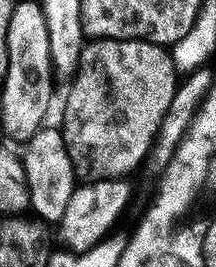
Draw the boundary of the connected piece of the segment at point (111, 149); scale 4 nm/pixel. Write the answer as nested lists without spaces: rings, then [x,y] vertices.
[[[92,39],[84,42],[83,52],[67,100],[63,103],[63,123],[61,130],[69,161],[73,161],[76,180],[83,183],[96,183],[102,179],[122,179],[130,176],[130,171],[152,150],[159,138],[161,121],[173,101],[177,74],[172,52],[155,43],[143,39]]]

